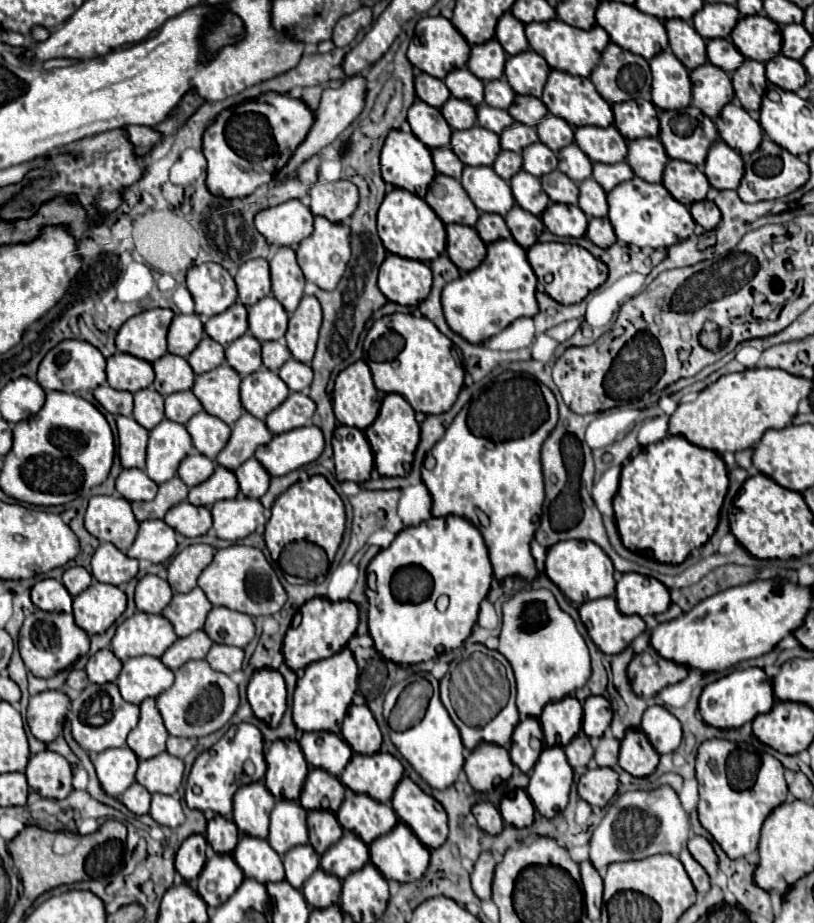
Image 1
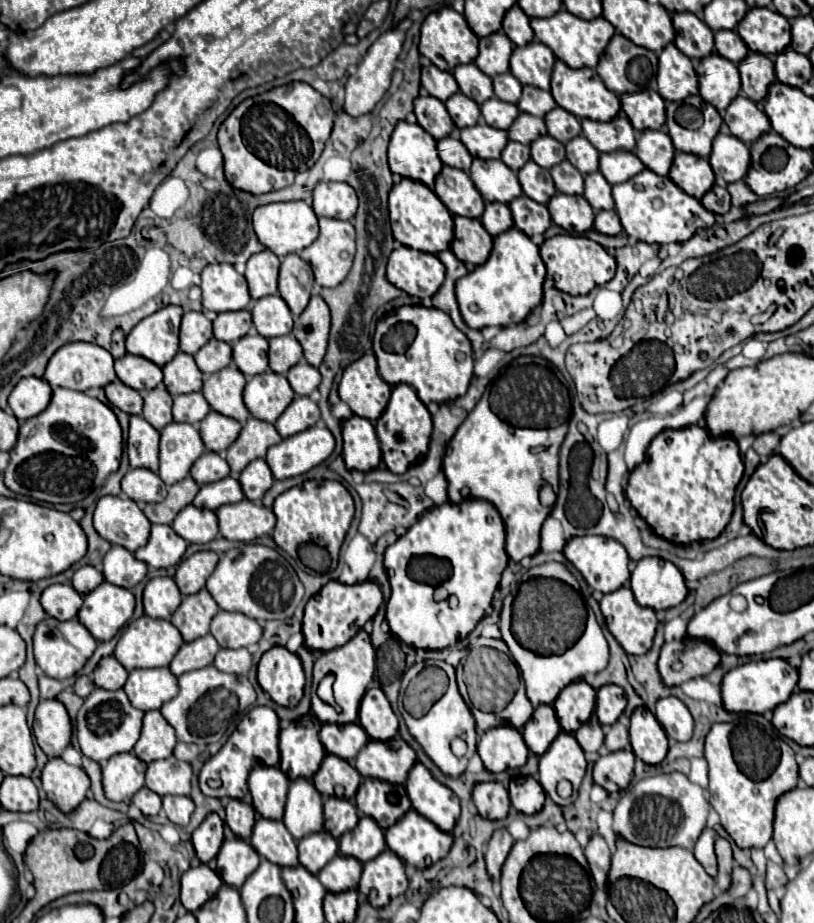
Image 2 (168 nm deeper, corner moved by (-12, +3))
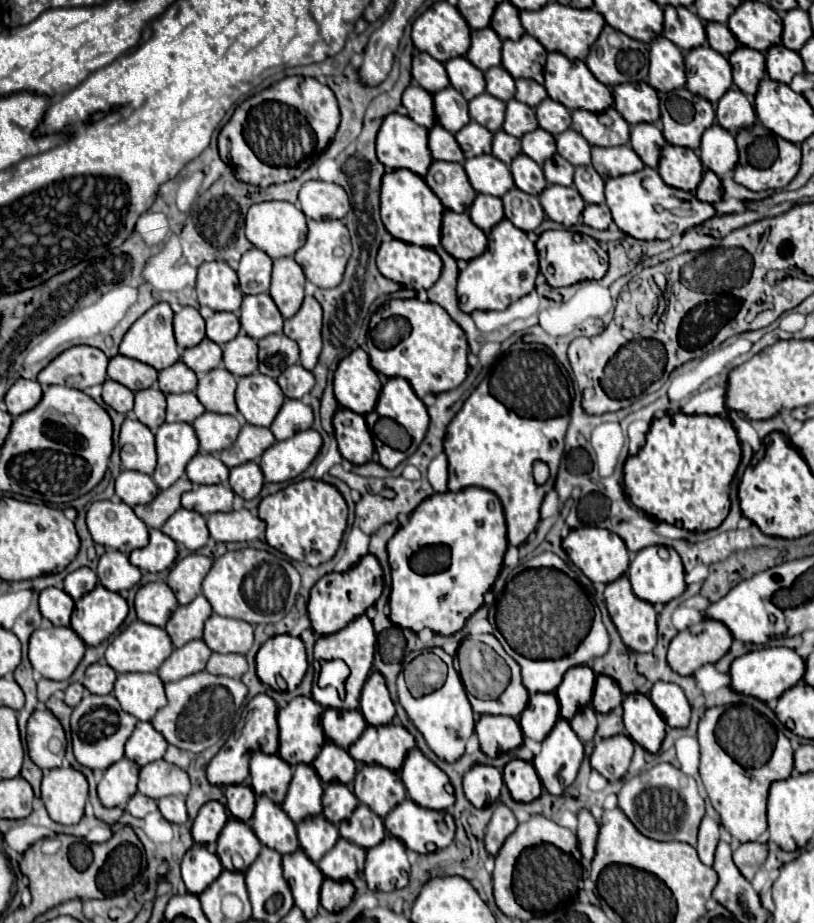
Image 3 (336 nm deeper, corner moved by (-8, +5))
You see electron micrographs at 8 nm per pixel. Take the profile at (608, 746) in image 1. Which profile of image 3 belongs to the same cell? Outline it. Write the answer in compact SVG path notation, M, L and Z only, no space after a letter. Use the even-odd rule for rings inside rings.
M608 712L608 714L600 714L600 722L598 722L598 730L596 734L600 738L610 738L614 734L624 734L626 728L622 724L622 716L618 712Z

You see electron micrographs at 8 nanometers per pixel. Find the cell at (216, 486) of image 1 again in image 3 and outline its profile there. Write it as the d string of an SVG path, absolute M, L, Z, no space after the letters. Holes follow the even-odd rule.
M222 484L194 486L182 496L182 506L186 510L194 510L202 516L208 516L212 512L230 512L232 500L234 500L234 492Z

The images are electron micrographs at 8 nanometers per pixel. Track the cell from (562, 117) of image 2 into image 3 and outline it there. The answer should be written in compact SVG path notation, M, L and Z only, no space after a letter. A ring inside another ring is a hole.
M544 98L536 106L536 116L538 116L538 126L542 130L550 132L552 136L558 136L560 132L564 132L572 126L570 110L552 98Z

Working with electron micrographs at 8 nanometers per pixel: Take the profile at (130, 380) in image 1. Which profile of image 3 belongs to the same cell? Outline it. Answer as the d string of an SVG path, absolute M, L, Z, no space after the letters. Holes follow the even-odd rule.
M118 354L108 364L108 378L124 384L132 392L138 392L154 386L158 380L158 372L140 360Z

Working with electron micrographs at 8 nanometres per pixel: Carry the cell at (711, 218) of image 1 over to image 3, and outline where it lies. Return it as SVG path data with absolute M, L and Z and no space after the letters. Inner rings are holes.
M706 170L704 176L702 176L702 182L700 182L698 190L696 190L696 196L698 196L698 200L708 202L708 204L718 202L718 200L722 198L720 178L718 178L714 172L708 172L708 170Z

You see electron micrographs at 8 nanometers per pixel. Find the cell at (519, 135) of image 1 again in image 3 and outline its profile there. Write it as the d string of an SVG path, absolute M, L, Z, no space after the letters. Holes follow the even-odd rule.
M508 100L506 102L506 118L502 124L504 132L522 138L526 132L532 132L538 128L538 120L534 114L534 108L518 102L518 100Z

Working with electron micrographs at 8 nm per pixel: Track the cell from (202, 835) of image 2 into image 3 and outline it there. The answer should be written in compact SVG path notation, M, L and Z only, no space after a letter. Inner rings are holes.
M212 800L200 808L194 824L192 824L192 836L200 844L214 844L222 826L226 824L226 806Z

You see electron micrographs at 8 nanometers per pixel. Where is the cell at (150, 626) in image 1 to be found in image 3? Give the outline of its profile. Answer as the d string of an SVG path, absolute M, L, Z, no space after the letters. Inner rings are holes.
M134 620L106 648L106 664L114 672L156 672L174 646L164 628Z

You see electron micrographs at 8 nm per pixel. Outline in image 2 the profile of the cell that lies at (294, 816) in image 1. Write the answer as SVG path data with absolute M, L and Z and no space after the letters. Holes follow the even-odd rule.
M298 778L298 780L290 782L282 822L286 824L286 828L294 840L300 840L308 834L322 830L322 824L324 824L322 796L314 788L312 780Z

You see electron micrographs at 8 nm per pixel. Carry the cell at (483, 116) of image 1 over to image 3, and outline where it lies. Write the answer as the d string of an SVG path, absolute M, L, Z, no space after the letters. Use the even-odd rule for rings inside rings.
M480 94L470 102L470 118L478 124L482 124L484 128L488 128L490 132L496 132L502 128L504 122L504 110L506 104L490 94Z

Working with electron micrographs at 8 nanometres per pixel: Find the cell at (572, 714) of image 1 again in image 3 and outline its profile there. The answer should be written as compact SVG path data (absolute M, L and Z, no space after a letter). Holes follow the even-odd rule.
M574 666L564 674L564 680L556 690L562 718L570 720L576 712L580 712L580 708L590 702L594 680L596 674L590 666Z

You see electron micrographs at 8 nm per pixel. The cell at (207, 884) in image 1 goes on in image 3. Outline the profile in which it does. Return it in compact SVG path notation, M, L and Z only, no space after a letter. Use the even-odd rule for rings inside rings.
M230 818L226 822L226 826L222 828L220 838L216 842L216 854L220 856L222 866L228 870L234 868L232 866L234 852L238 852L244 858L244 866L248 868L256 860L260 848L262 848L262 844L256 838L256 834L252 832L252 828L236 818Z

